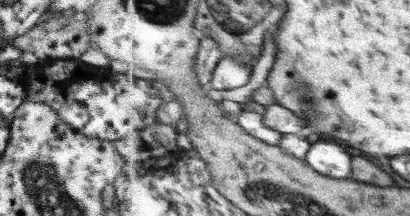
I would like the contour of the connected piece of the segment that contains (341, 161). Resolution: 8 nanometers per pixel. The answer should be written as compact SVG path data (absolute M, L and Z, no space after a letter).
M333 142L312 144L306 161L316 172L322 173L324 176L337 179L352 177L351 154L347 154L345 148L341 148L339 144L333 144Z

